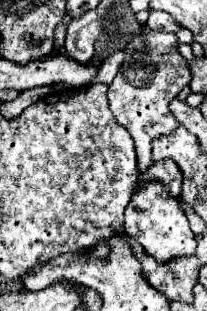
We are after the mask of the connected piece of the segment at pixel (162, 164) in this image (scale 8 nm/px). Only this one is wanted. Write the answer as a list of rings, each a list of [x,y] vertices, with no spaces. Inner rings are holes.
[[[162,159],[162,161],[152,163],[140,175],[140,181],[146,181],[146,179],[160,179],[164,185],[168,185],[168,191],[172,197],[178,197],[182,193],[182,171],[170,159]]]

